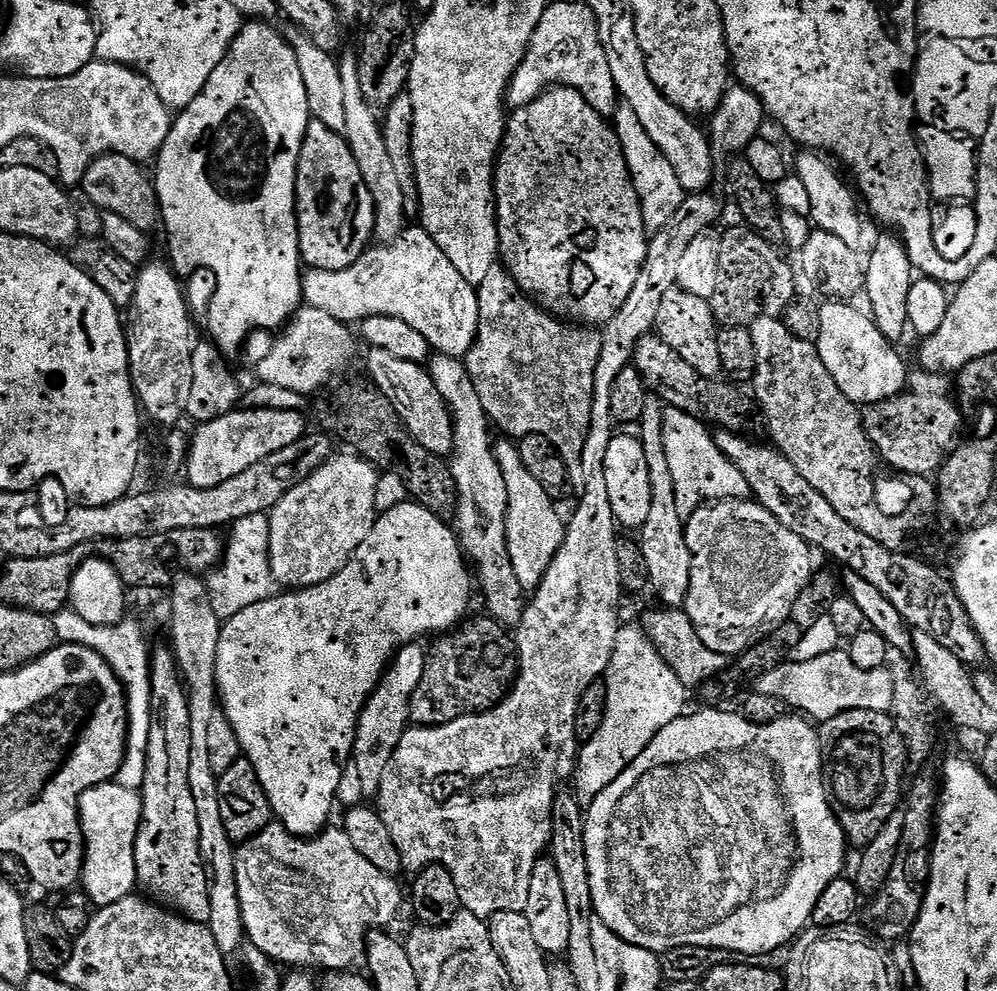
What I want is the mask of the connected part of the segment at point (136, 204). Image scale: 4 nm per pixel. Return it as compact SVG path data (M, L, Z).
M108 152L93 162L84 175L82 191L104 212L113 212L126 222L134 222L142 231L151 233L161 219L160 205L156 198L153 181L143 172L135 160L126 158L117 152Z

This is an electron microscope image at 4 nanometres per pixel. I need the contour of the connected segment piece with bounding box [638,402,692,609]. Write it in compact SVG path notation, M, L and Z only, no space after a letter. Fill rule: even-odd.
M649 402L638 425L638 438L646 450L646 464L650 470L652 490L650 518L646 520L644 527L639 529L638 541L646 557L647 569L650 570L651 591L656 591L660 595L659 603L665 609L683 609L690 590L692 551L690 546L686 546L684 533L686 520L678 510L678 498L674 494L674 478L670 475L670 461L666 458L664 414L665 409L659 403Z

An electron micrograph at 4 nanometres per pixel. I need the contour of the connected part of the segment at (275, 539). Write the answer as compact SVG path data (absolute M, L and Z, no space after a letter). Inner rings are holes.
M356 454L348 456L333 455L317 472L310 474L308 480L304 480L278 506L274 506L269 515L269 562L272 572L279 585L288 590L299 590L318 586L338 574L346 562L366 542L370 530L374 530L374 522L378 515L376 499L378 498L378 482L381 473L377 465Z

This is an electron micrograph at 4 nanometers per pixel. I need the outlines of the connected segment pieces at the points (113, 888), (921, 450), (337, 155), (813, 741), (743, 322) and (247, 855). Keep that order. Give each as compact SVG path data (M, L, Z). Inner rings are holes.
M115 782L99 784L80 795L80 825L84 831L82 892L97 909L114 906L137 891L136 839L144 801L135 788Z
M916 370L909 375L906 390L899 396L863 409L864 431L881 461L887 467L889 464L893 473L931 477L944 467L957 443L961 408L955 399L948 397L948 384L950 388L947 375Z
M309 119L308 121L308 129L304 135L302 150L300 151L298 166L296 167L296 217L298 218L298 230L300 231L300 259L308 268L342 270L346 266L358 262L358 258L362 253L368 251L374 240L374 228L372 223L372 219L374 218L374 198L362 178L362 170L358 170L358 162L354 162L354 154L350 150L347 139L345 139L341 133L330 130L330 126L326 126L322 122L318 122L314 119Z
M708 706L703 710L705 712L696 712L693 716L685 714L670 722L670 726L666 726L649 742L646 750L634 758L627 770L613 784L606 786L606 790L602 790L602 794L598 794L592 804L587 805L584 853L590 866L594 916L599 923L614 930L618 938L657 954L682 946L702 946L730 950L745 957L760 956L763 952L783 948L793 938L799 937L809 927L814 906L818 906L818 898L822 898L826 886L841 879L846 849L844 827L830 799L824 752L820 749L820 733L807 719L796 714L786 714L781 720L769 724L755 724L743 714L736 713L735 716L732 712L720 712L724 710L716 706Z
M747 226L739 227L722 236L718 290L714 290L710 301L720 328L746 328L763 316L783 317L786 306L798 292L792 268L772 249L773 241L765 240Z
M273 822L267 828L263 828L257 836L243 841L236 850L236 877L238 878L238 898L242 906L242 918L244 919L244 929L247 939L251 945L256 946L258 950L269 956L277 965L285 966L289 964L292 970L312 970L308 968L325 968L325 973L347 972L355 969L356 963L364 960L364 941L369 932L373 930L384 930L389 926L388 923L395 918L400 912L400 907L405 907L406 892L400 889L400 880L395 876L387 876L382 874L382 870L378 870L378 866L366 862L366 858L362 858L362 854L358 854L358 850L354 848L354 842L350 842L350 838L344 833L343 827L332 826L320 833L319 836L311 838L301 838L290 834L285 830L283 824Z

